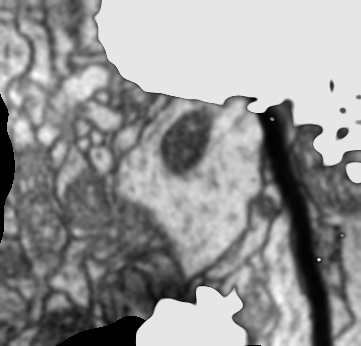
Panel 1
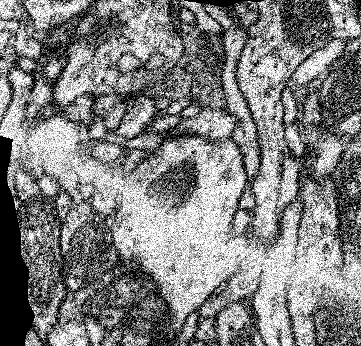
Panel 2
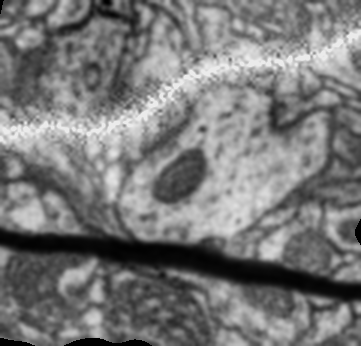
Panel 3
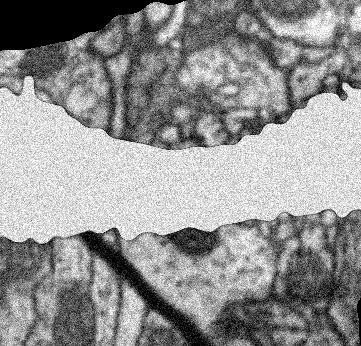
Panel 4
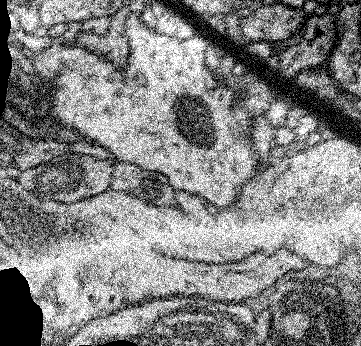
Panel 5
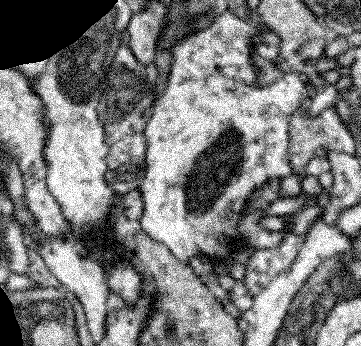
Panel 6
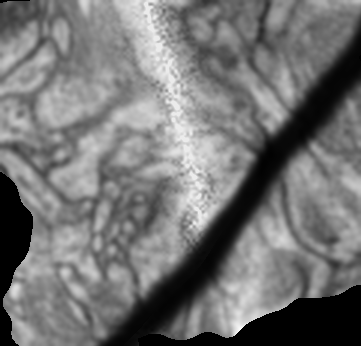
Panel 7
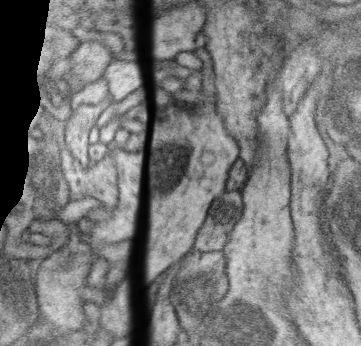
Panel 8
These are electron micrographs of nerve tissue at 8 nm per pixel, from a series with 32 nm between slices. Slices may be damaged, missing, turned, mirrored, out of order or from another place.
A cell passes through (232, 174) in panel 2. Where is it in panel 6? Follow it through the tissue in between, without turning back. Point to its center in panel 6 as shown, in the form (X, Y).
(219, 123)

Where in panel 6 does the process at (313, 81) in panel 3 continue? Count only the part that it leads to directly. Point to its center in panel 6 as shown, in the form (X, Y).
(268, 51)

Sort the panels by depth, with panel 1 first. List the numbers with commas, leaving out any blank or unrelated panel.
1, 2, 4, 3, 7, 5, 8, 6

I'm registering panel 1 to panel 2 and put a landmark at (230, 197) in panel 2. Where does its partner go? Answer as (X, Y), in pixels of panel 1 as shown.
(249, 146)

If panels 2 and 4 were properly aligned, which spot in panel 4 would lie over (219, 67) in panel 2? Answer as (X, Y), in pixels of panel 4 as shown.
(132, 96)

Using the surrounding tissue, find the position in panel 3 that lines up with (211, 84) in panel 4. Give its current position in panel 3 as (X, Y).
(82, 94)

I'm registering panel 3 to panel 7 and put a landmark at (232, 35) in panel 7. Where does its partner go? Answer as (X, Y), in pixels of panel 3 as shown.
(24, 220)

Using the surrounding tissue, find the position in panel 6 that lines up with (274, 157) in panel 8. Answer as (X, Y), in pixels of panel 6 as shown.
(100, 239)

